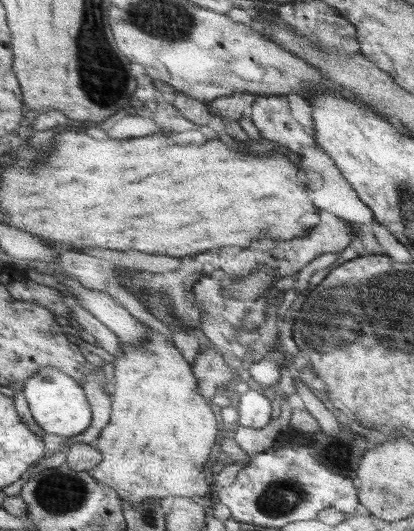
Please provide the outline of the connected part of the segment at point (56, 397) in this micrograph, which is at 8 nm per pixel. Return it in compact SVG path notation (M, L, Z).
M43 367L41 371L33 374L33 377L29 377L22 394L27 400L32 418L47 433L71 438L84 433L92 423L92 404L84 387L57 367Z

